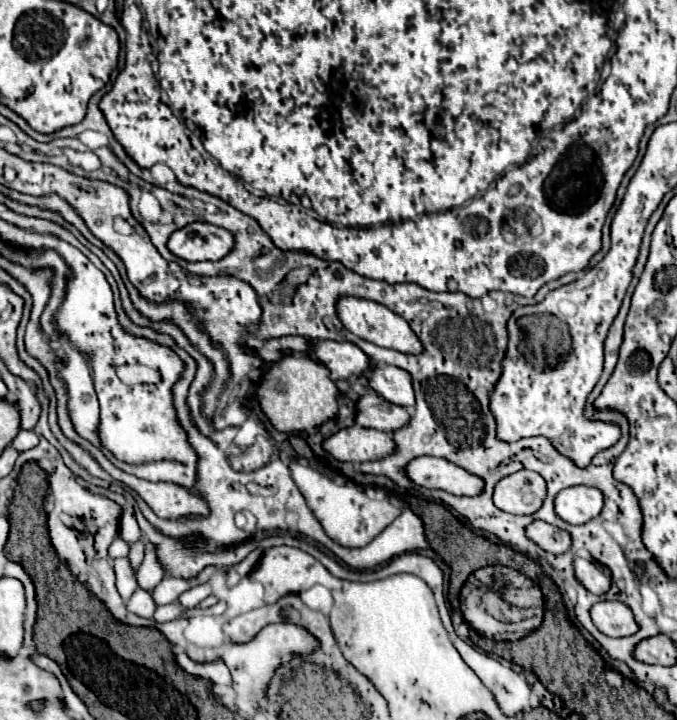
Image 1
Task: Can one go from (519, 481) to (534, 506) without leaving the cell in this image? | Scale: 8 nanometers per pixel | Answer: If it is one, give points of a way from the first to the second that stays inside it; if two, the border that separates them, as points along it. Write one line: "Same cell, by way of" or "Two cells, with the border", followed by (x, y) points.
Same cell, by way of (519, 504), (532, 508)

